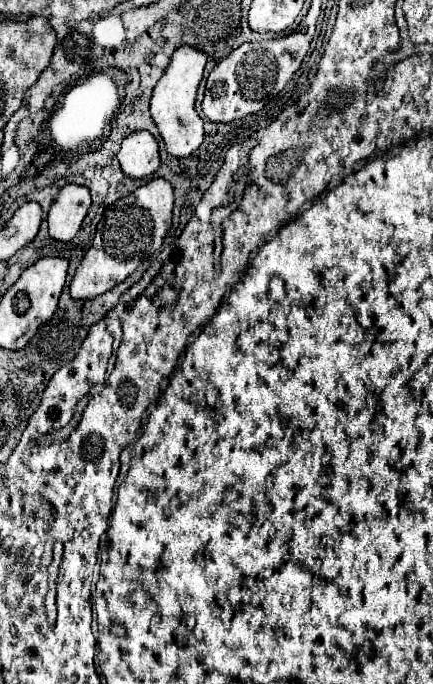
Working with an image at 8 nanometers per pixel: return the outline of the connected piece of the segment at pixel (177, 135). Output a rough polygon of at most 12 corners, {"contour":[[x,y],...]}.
{"contour":[[181,46],[151,96],[173,158],[203,142],[195,94],[207,56]]}

